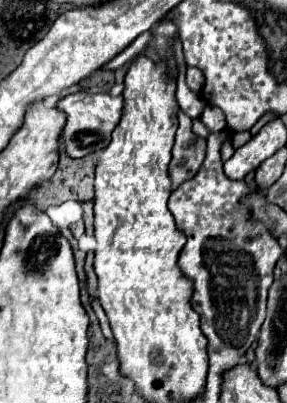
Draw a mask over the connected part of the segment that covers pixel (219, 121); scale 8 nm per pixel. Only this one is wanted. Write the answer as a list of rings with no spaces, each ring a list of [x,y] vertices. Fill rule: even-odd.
[[[210,104],[206,105],[200,116],[200,119],[210,130],[210,132],[219,132],[226,128],[224,114],[219,108]]]

